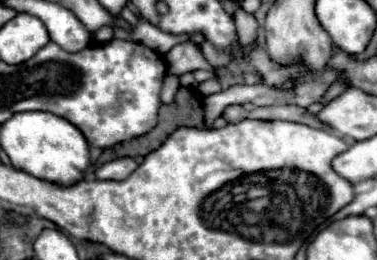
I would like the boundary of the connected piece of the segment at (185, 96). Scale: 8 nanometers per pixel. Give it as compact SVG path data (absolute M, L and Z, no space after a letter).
M181 87L177 91L175 101L171 105L163 105L159 109L159 123L155 129L145 133L145 137L135 137L133 141L125 141L105 149L99 163L119 157L145 157L179 127L203 127L201 97L187 87Z

